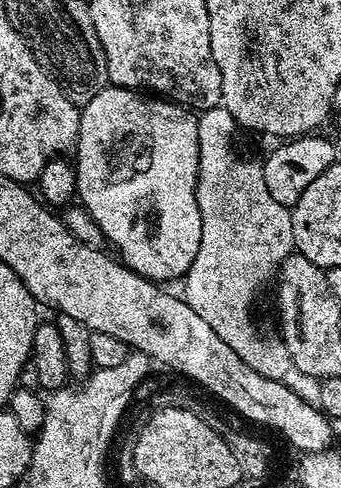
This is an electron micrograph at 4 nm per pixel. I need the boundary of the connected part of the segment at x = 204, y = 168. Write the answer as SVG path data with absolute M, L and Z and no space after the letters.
M223 106L205 109L198 117L199 178L196 180L195 200L202 215L202 237L194 262L184 277L185 300L205 322L210 322L214 334L258 374L289 388L298 398L315 402L320 381L302 374L290 358L283 339L271 340L260 336L252 321L254 300L263 285L256 284L260 272L252 272L252 264L240 264L240 236L264 236L264 228L293 226L291 209L271 197L267 189L263 163L244 160L232 148L232 134L237 131L236 120Z

